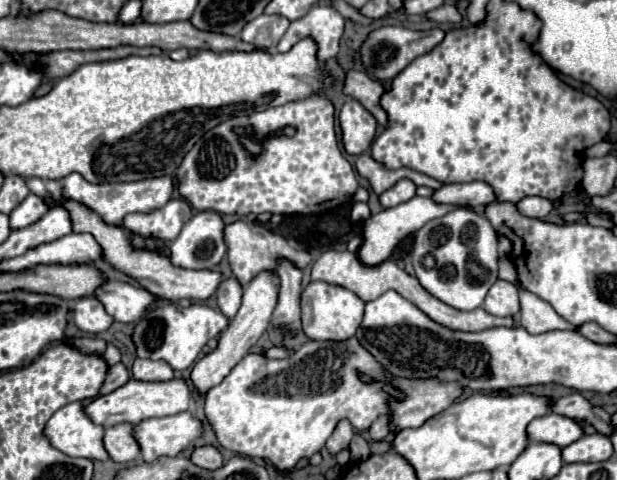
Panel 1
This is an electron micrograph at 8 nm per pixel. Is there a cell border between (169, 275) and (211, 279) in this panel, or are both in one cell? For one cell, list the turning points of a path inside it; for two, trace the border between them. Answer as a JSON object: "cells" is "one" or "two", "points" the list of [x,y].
{"cells":"one","points":[[190,275]]}

